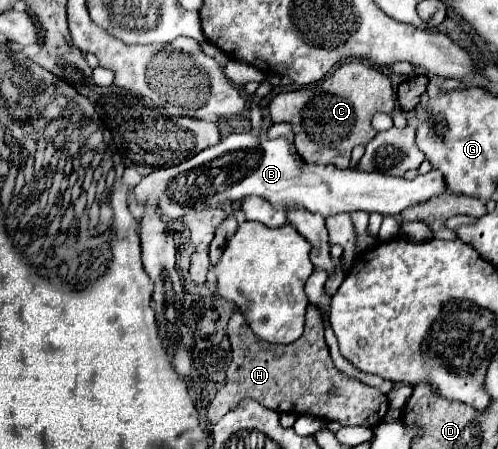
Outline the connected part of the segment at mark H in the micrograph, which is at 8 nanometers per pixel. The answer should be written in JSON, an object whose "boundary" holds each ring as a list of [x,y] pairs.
{"boundary":[[[309,304],[307,322],[303,336],[289,344],[277,346],[257,338],[251,330],[241,334],[245,316],[235,312],[229,320],[229,340],[233,348],[233,360],[227,370],[227,382],[217,392],[213,402],[207,408],[209,424],[217,424],[229,410],[233,410],[243,398],[255,398],[267,408],[277,410],[279,414],[297,414],[297,416],[315,416],[327,422],[339,422],[341,426],[367,426],[375,428],[389,410],[389,400],[377,388],[371,388],[355,378],[345,376],[333,366],[329,348],[323,336],[323,318],[317,306]]]}

